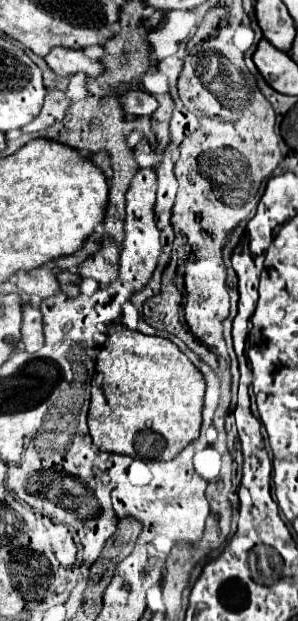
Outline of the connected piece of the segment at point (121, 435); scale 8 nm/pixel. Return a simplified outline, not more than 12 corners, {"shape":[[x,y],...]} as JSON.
{"shape":[[110,326],[88,412],[144,462],[198,438],[206,380],[168,338]]}

